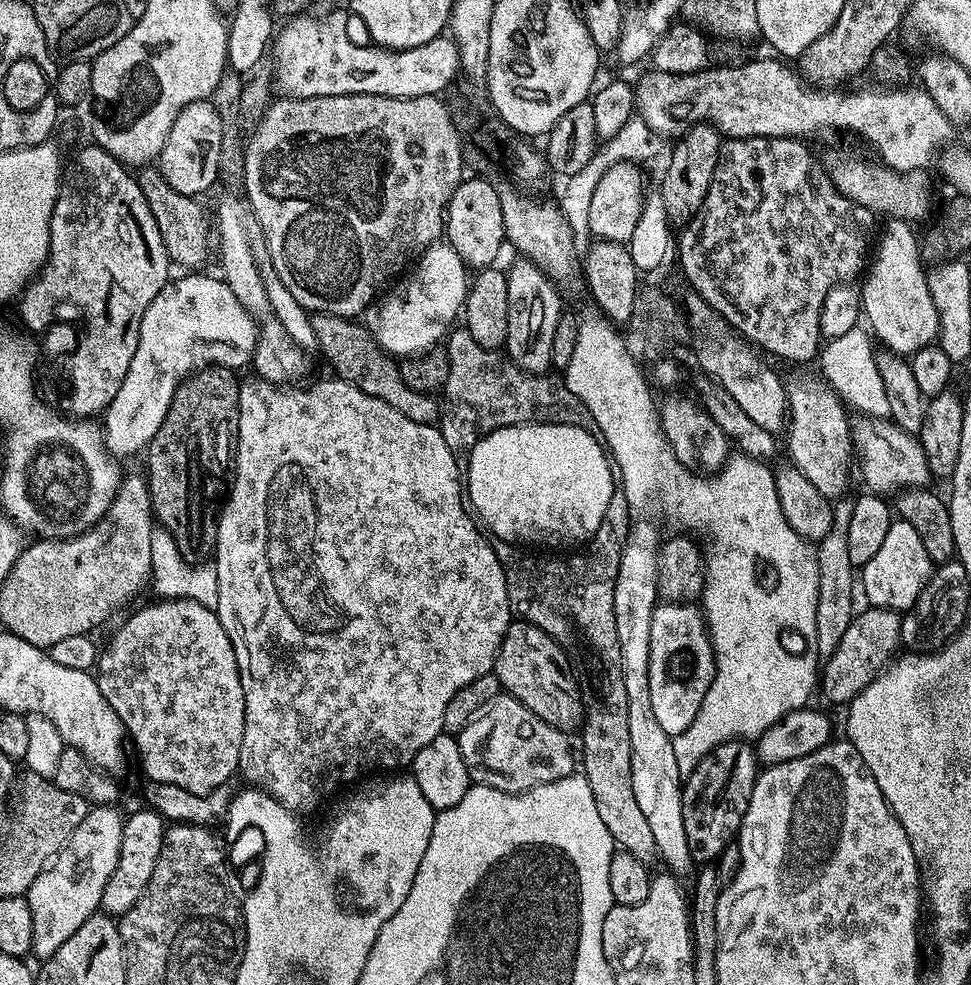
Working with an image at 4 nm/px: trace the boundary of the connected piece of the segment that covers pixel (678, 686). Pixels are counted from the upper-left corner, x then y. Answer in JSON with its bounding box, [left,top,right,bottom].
[650,602,716,737]

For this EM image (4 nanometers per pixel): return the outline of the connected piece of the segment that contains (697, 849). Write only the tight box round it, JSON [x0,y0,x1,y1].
[682,738,757,861]

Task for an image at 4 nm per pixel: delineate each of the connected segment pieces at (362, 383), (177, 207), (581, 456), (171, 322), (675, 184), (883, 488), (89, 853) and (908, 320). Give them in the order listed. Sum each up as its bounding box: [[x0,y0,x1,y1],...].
[[312,312,440,425],[138,166,210,270],[466,424,614,550],[102,274,256,457],[658,122,722,222],[854,418,930,494],[26,807,125,958],[860,217,940,356]]

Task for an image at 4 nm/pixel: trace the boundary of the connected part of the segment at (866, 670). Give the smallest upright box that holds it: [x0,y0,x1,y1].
[818,606,901,706]

